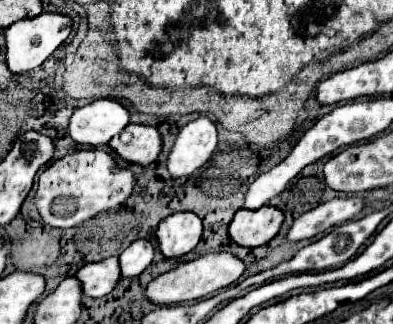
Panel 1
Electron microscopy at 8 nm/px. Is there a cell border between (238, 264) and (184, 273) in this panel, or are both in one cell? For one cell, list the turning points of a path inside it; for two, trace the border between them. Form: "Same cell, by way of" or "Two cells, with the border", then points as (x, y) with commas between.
Same cell, by way of (210, 274)

